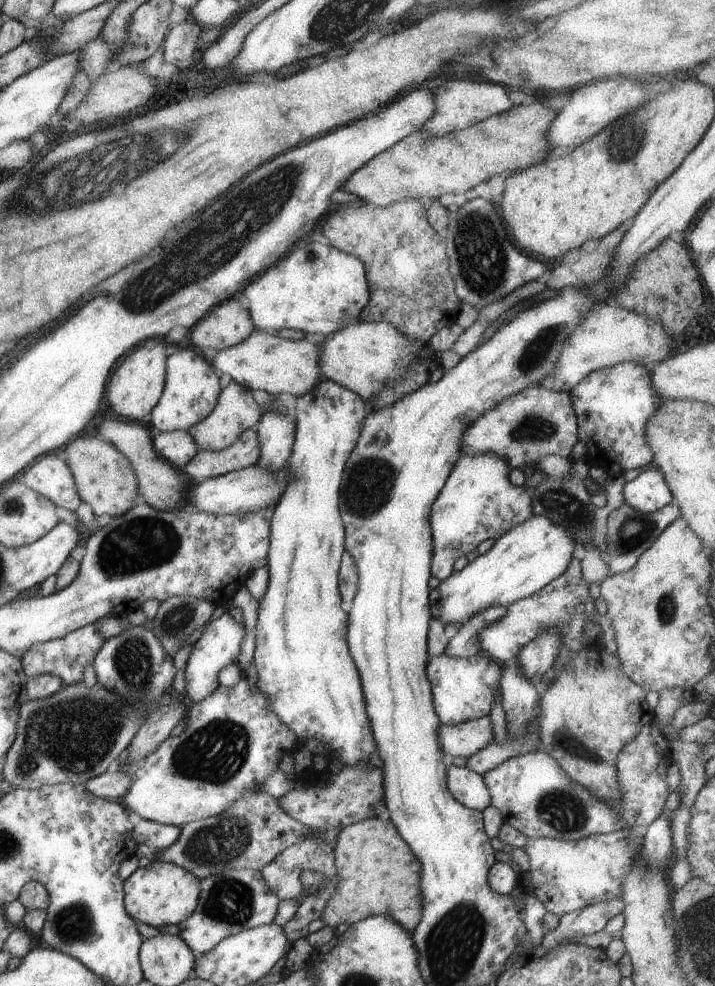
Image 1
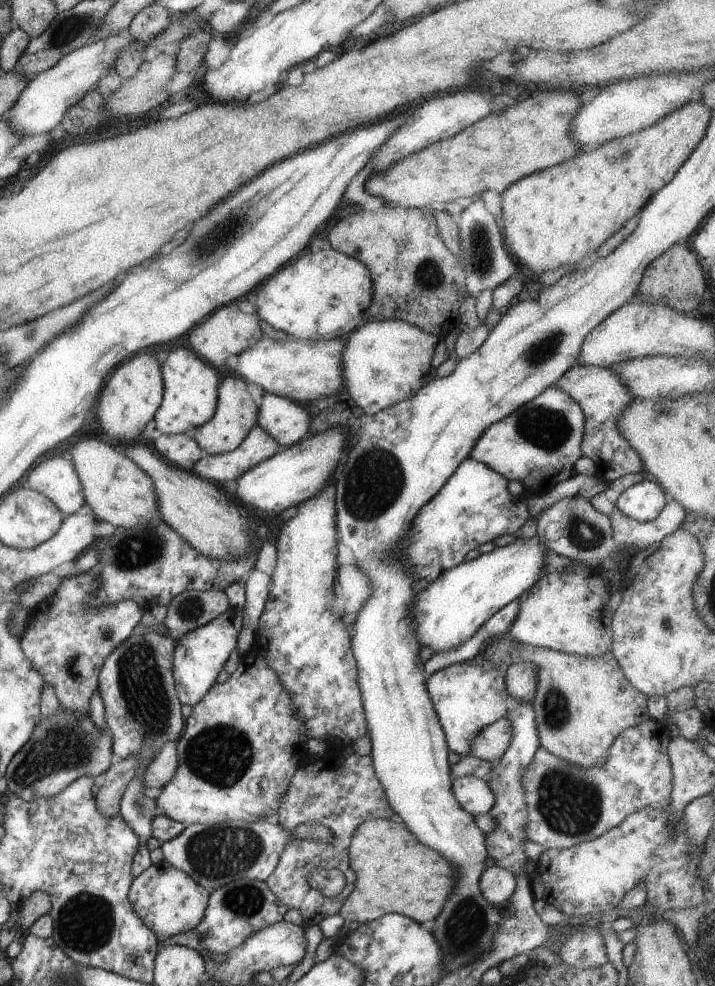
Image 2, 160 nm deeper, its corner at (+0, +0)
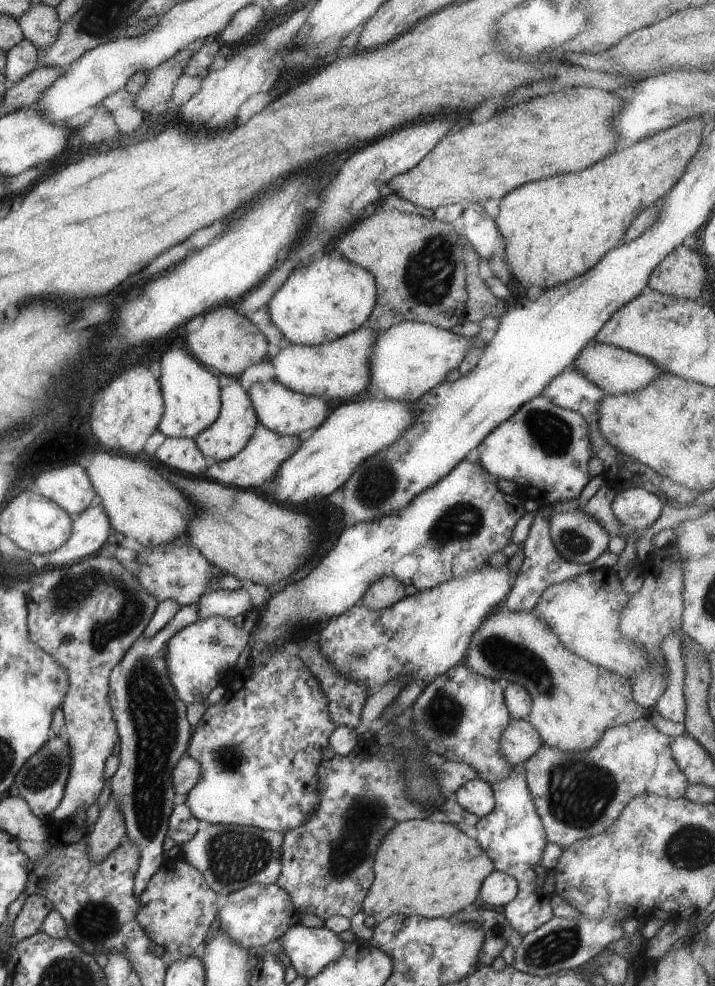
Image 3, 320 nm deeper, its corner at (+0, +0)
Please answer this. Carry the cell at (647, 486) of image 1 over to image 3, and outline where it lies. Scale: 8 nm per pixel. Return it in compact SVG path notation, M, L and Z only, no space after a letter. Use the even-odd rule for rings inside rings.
M630 486L614 497L611 509L625 528L643 529L658 520L665 503L663 497L649 493L641 486Z

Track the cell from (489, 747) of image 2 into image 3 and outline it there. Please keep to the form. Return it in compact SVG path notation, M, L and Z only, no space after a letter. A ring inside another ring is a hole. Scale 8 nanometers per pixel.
M511 719L501 737L501 751L514 767L526 768L527 760L544 745L530 721Z

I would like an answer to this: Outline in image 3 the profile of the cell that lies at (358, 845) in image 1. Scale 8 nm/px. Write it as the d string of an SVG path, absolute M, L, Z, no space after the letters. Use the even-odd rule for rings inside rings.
M446 819L402 821L381 844L374 858L375 880L362 910L378 922L392 915L453 919L460 910L476 904L482 881L495 871L484 847Z

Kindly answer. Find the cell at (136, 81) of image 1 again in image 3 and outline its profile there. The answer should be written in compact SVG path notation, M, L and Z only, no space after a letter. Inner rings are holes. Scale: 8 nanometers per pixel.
M185 48L177 52L172 58L160 64L149 73L144 88L140 90L135 99L134 108L144 112L152 112L152 108L160 102L168 102L172 98L174 86L178 78L185 74L188 61L195 53L194 48Z

